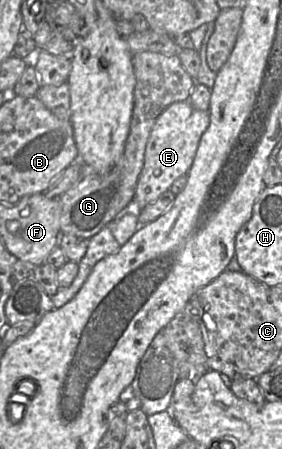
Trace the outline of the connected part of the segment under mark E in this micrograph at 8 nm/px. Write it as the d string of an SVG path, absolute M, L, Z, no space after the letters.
M188 101L175 102L159 115L146 144L144 164L135 190L134 198L141 209L170 190L179 177L188 174L209 124L209 111L197 110Z

